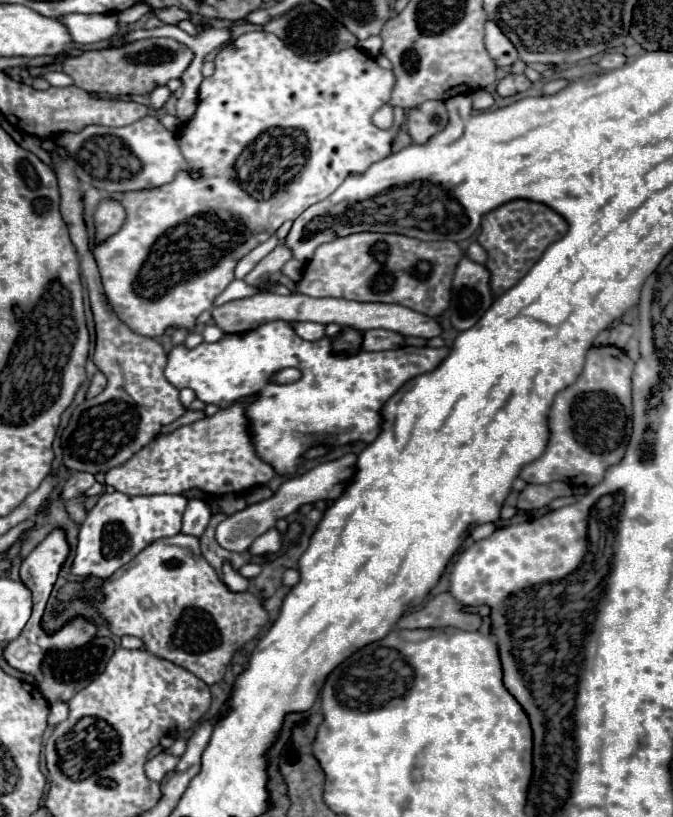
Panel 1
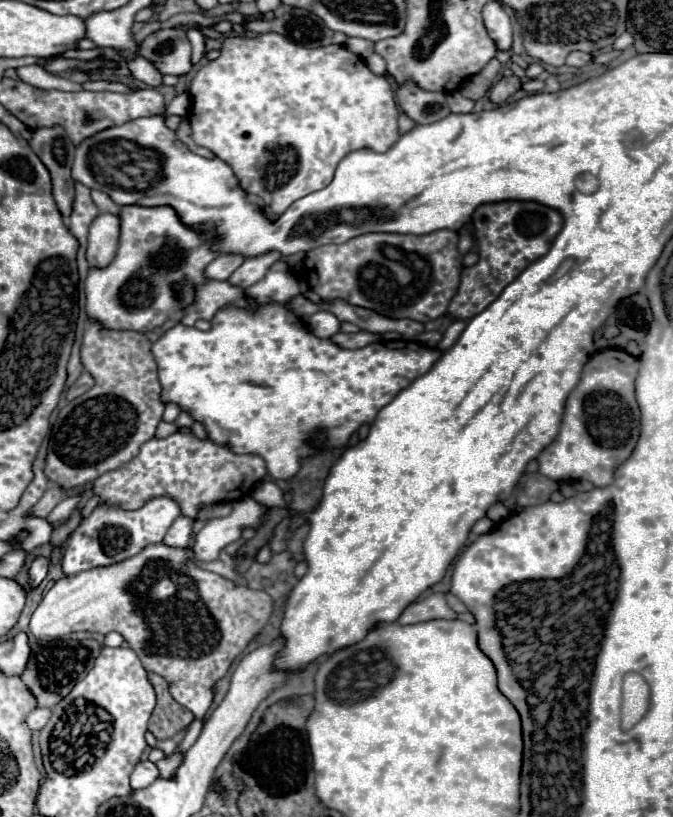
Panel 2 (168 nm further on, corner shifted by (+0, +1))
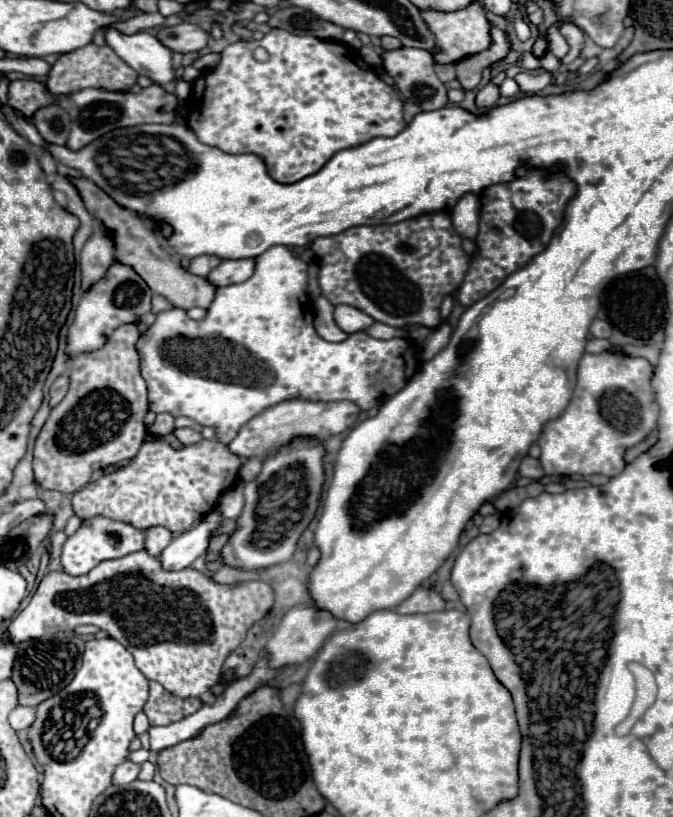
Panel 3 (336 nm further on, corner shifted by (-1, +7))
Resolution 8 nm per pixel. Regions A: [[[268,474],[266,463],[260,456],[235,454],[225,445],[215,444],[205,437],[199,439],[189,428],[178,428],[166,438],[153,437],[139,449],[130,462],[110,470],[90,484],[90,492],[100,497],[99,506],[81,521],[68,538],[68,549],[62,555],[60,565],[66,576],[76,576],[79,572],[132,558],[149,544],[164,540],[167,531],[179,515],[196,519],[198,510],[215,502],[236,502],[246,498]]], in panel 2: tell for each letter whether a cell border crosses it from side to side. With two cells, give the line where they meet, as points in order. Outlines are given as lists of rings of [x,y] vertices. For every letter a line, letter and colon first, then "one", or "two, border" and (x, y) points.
A: two, border (100, 503), (133, 509), (151, 497), (169, 495), (178, 503), (181, 514)

